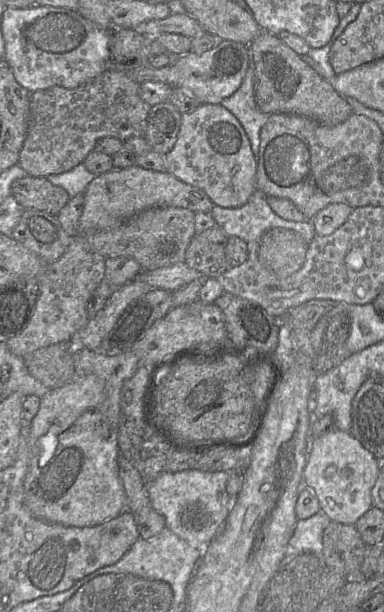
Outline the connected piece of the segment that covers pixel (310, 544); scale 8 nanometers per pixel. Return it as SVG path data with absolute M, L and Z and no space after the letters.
M323 510L313 516L298 520L288 542L289 554L313 553L323 556L323 532L331 523Z

